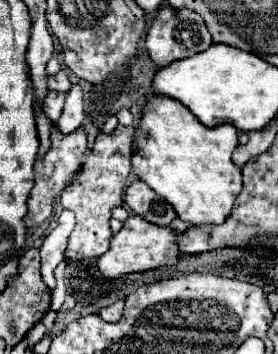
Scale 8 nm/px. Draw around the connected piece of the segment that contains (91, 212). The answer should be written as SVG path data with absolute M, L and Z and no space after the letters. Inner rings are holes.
M117 126L113 134L99 134L91 152L87 154L83 168L75 180L63 190L61 194L61 204L67 210L75 212L77 224L75 230L69 236L69 246L67 246L67 256L77 260L77 258L99 258L103 252L109 248L111 240L111 210L115 206L123 204L123 194L127 186L121 186L121 182L129 180L131 174L131 146L133 146L133 128L131 126ZM121 152L127 152L123 156Z

